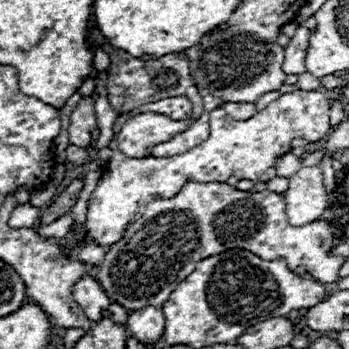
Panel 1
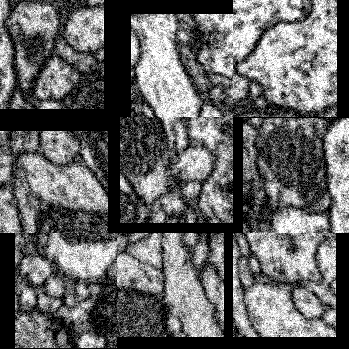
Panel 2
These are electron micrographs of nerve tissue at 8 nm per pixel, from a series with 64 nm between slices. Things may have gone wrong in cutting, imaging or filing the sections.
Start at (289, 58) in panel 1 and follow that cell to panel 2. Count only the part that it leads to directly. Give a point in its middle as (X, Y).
(308, 305)

